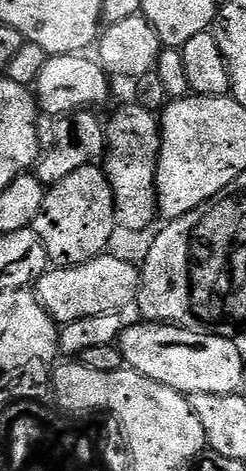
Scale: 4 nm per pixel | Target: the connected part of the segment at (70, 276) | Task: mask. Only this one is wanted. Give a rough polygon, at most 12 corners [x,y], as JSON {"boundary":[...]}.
{"boundary":[[103,254],[51,267],[36,295],[61,326],[122,312],[140,272]]}

